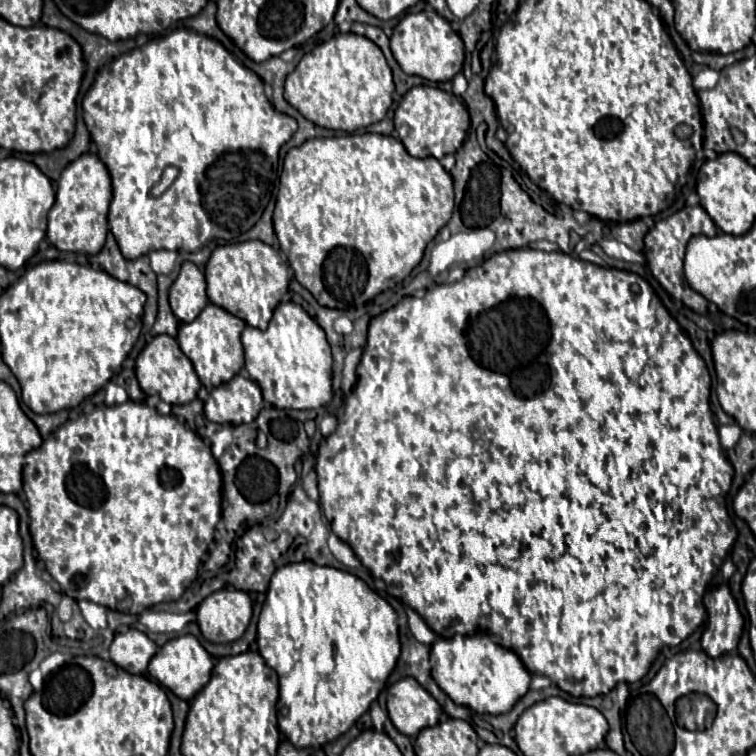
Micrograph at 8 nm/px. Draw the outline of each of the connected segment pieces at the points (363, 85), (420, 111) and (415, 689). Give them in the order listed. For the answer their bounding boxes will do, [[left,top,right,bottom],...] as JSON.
[[285,33,395,131],[395,85,471,159],[387,677,439,735]]

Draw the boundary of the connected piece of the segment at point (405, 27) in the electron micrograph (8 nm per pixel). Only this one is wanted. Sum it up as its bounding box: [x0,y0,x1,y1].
[391,9,465,81]

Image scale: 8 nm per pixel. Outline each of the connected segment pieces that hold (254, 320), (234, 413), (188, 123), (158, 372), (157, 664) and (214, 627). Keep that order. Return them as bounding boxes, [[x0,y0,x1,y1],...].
[[205,241,289,331],[204,375,263,423],[83,29,297,259],[135,335,201,405],[149,635,213,701],[197,591,251,643]]

